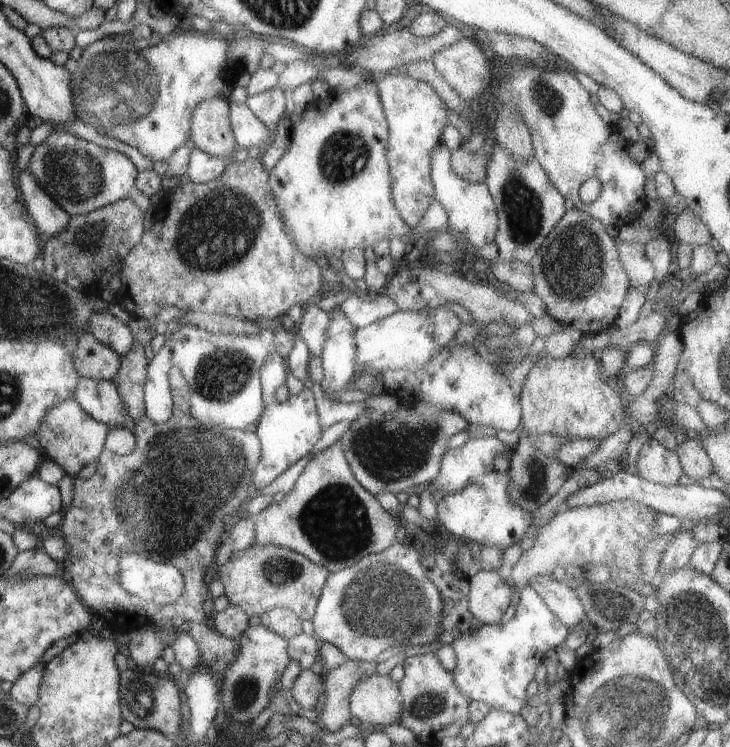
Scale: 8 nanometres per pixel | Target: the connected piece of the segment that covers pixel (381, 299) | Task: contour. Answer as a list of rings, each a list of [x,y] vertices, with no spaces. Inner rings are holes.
[[[351,292],[340,304],[343,313],[351,326],[361,328],[370,322],[393,314],[398,306],[385,294],[362,295]]]

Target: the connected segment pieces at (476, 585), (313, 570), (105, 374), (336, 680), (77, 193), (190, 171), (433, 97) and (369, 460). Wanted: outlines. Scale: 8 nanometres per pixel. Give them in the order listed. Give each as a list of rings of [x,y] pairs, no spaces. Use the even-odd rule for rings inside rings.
[[[481,569],[468,580],[466,603],[473,618],[483,625],[497,623],[507,606],[512,592],[498,571]]]
[[[257,543],[249,545],[239,556],[228,558],[218,566],[216,572],[217,578],[223,584],[223,592],[228,604],[239,606],[248,617],[255,619],[265,611],[275,607],[283,607],[296,614],[301,621],[312,617],[321,587],[330,573],[324,566],[307,560],[297,552],[272,545],[265,547]]]
[[[89,331],[83,333],[77,339],[75,352],[73,352],[71,358],[79,377],[96,381],[111,381],[120,365],[120,356],[114,350],[99,342]]]
[[[346,660],[322,676],[323,704],[314,708],[319,728],[337,731],[347,724],[348,696],[361,679],[375,674],[376,665],[377,661]]]
[[[55,130],[34,148],[26,168],[39,186],[69,215],[84,215],[126,196],[138,170],[123,153]]]
[[[193,148],[186,166],[185,176],[189,178],[189,181],[197,184],[213,180],[225,170],[229,163],[235,161],[234,154],[235,152],[231,158],[210,157],[206,152]]]
[[[387,72],[377,76],[374,84],[388,130],[386,159],[391,177],[391,200],[401,220],[414,227],[424,210],[434,201],[429,174],[431,149],[438,145],[447,109],[435,91],[424,81]]]
[[[420,402],[412,407],[399,405],[399,410],[381,413],[368,409],[359,418],[351,422],[349,430],[343,432],[339,440],[343,445],[343,454],[351,467],[351,472],[358,483],[374,497],[381,492],[405,492],[414,484],[429,483],[438,473],[446,442],[457,431],[467,428],[468,422],[457,411],[446,411]]]

